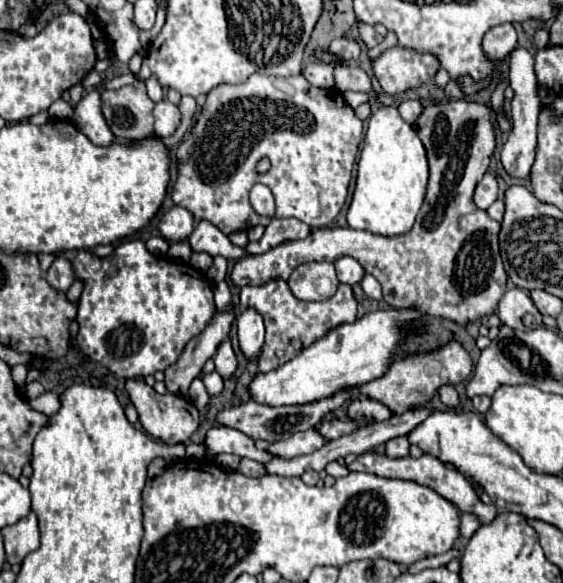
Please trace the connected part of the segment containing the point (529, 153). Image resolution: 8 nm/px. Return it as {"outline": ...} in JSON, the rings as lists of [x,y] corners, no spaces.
{"outline":[[[514,49],[510,53],[510,87],[514,89],[514,99],[512,99],[512,109],[510,109],[510,119],[512,119],[512,133],[508,141],[502,147],[500,159],[510,177],[520,177],[526,179],[530,177],[532,171],[532,161],[536,159],[536,125],[538,125],[538,111],[540,111],[540,99],[536,93],[538,81],[536,81],[536,71],[532,69],[534,57],[526,49]]]}

